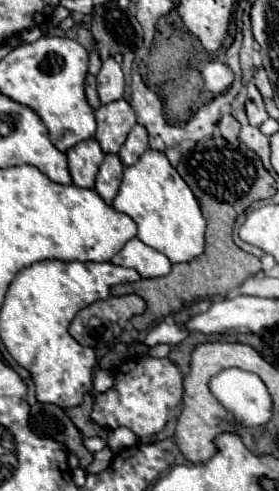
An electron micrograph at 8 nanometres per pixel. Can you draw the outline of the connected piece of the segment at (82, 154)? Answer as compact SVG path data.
M94 138L78 142L66 152L66 156L68 156L68 170L72 176L72 184L78 188L92 188L100 162L104 160L100 144Z

